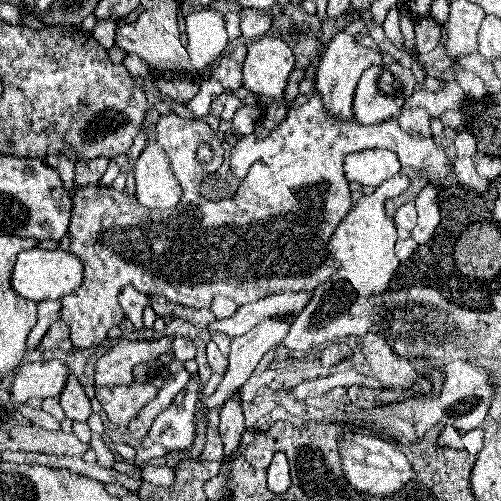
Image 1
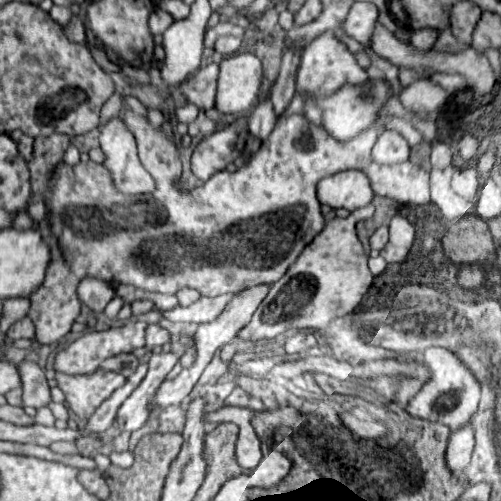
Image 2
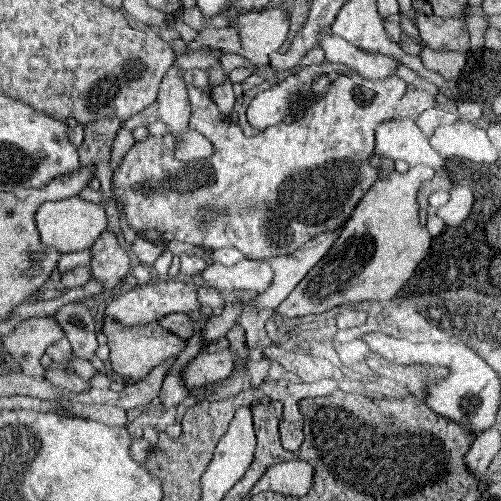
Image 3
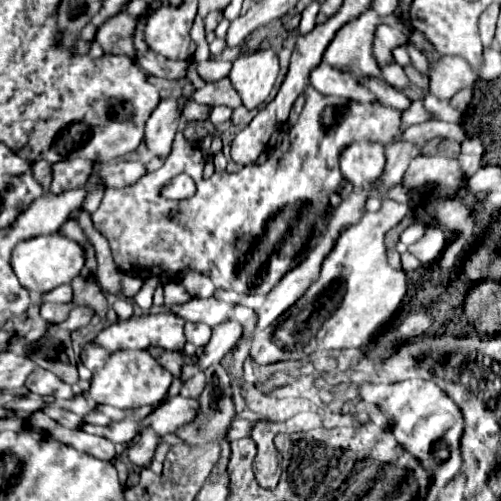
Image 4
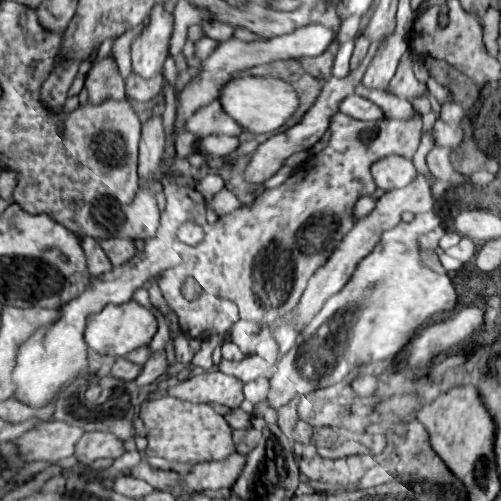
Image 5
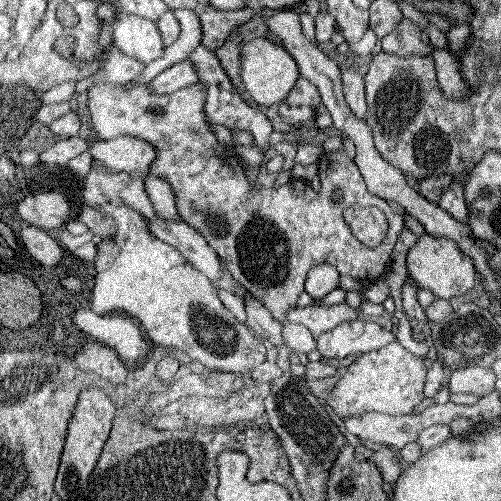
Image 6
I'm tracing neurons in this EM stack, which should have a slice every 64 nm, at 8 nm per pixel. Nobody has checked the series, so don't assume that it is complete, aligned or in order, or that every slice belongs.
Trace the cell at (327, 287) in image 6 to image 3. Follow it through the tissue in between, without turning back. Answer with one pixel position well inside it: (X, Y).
(228, 257)

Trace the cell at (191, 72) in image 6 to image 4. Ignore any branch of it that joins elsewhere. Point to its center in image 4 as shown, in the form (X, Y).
(329, 82)

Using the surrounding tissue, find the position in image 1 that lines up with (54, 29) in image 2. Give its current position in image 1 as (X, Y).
(96, 50)

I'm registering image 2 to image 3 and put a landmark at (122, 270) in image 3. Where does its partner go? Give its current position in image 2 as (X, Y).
(70, 316)

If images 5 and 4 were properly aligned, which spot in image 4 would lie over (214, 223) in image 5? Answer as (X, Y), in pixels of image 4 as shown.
(204, 186)

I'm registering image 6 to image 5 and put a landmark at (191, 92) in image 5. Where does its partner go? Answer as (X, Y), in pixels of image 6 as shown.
(317, 63)

